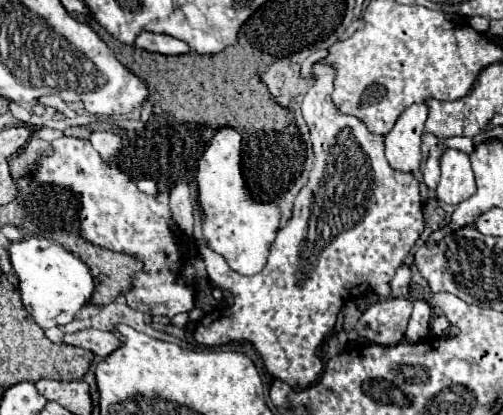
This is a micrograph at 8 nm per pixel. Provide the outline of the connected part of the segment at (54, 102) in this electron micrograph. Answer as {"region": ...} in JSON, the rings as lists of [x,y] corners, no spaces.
{"region":[[[49,95],[45,97],[41,97],[39,99],[41,103],[46,106],[53,107],[58,111],[62,112],[66,117],[73,118],[77,116],[74,111],[72,111],[67,104],[57,95]]]}

